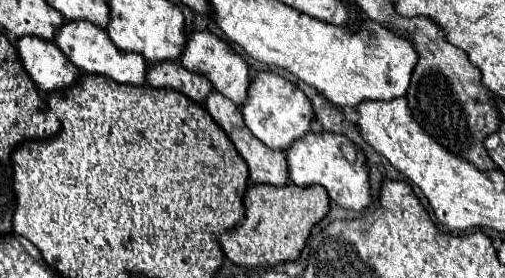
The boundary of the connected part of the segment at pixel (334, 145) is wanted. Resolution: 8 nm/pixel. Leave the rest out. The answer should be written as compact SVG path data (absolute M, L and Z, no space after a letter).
M310 132L302 140L298 140L290 150L286 150L288 158L288 170L290 180L296 186L314 186L320 184L328 190L330 198L348 210L366 210L372 204L372 192L370 192L370 172L368 172L368 160L364 152L358 154L358 160L350 164L344 154L340 152L342 144L350 144L346 136L330 134L330 132Z

